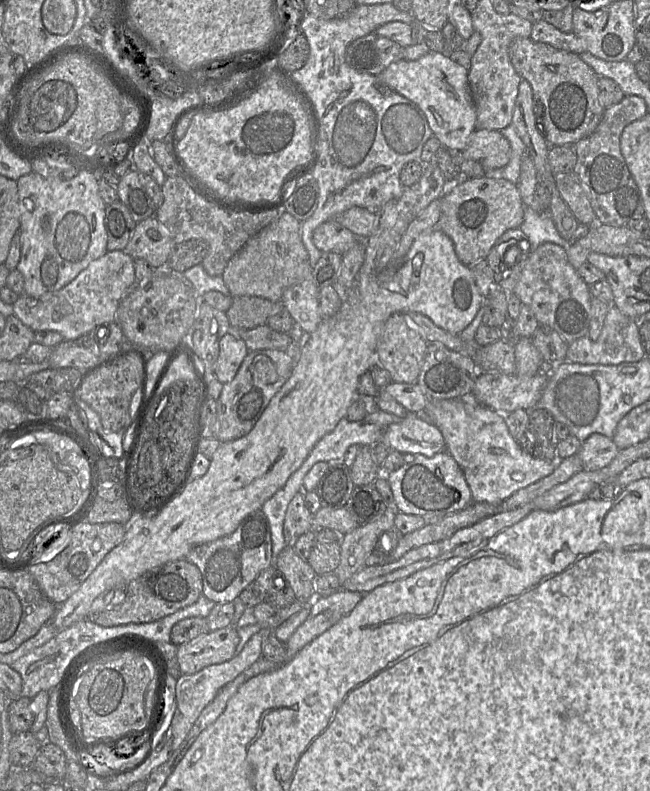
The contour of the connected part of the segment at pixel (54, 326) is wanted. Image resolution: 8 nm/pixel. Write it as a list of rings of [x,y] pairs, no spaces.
[[[107,251],[103,256],[90,262],[77,277],[55,293],[46,293],[39,298],[26,294],[19,294],[13,304],[14,315],[34,332],[55,331],[60,333],[64,340],[76,340],[91,332],[93,329],[108,327],[116,321],[116,310],[120,302],[135,286],[134,259],[125,251]]]

